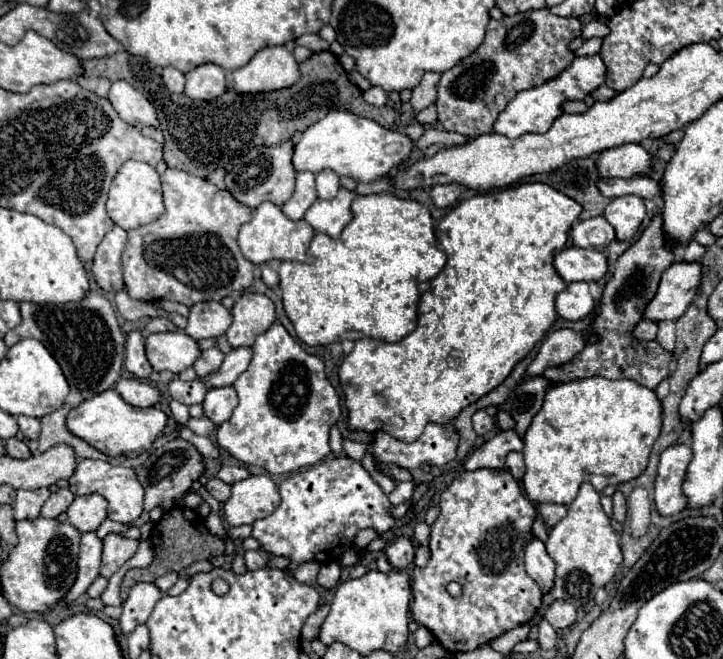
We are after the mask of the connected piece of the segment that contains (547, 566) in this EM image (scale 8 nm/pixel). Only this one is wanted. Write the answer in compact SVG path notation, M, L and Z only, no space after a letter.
M538 537L530 539L530 543L526 545L524 561L528 575L540 585L542 593L548 593L552 589L552 579L554 579L554 561L550 559L544 543Z

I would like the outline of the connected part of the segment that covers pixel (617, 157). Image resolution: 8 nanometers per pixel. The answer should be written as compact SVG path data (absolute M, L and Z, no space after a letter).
M636 143L604 149L596 159L600 177L634 177L648 175L652 169L652 155Z

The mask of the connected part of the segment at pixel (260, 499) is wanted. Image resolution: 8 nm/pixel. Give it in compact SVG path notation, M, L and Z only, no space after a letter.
M250 475L232 485L232 495L224 503L224 521L230 527L250 525L264 515L270 515L280 503L276 483L268 475Z

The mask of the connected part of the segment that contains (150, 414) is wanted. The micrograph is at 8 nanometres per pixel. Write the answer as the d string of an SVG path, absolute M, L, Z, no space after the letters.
M116 389L102 391L100 395L82 401L78 407L70 409L66 417L66 427L72 435L84 439L88 445L110 457L120 457L120 455L138 457L140 453L150 449L154 439L162 433L164 425L166 425L166 415L160 409L156 407L140 409L128 405L124 399L120 399Z

